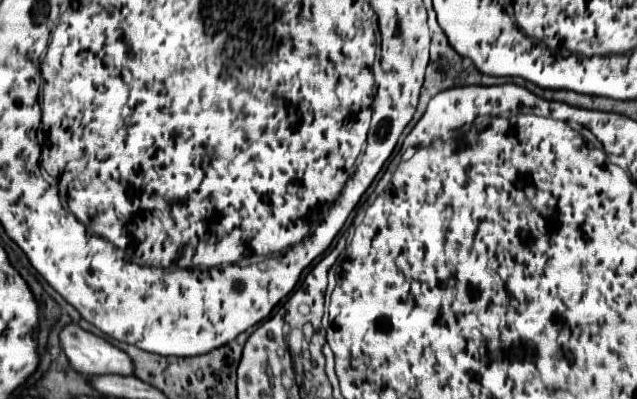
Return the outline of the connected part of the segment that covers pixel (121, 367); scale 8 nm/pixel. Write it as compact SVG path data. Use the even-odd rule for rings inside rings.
M70 323L58 333L62 351L66 353L70 365L82 375L104 375L120 373L132 375L134 367L130 357L94 333Z

